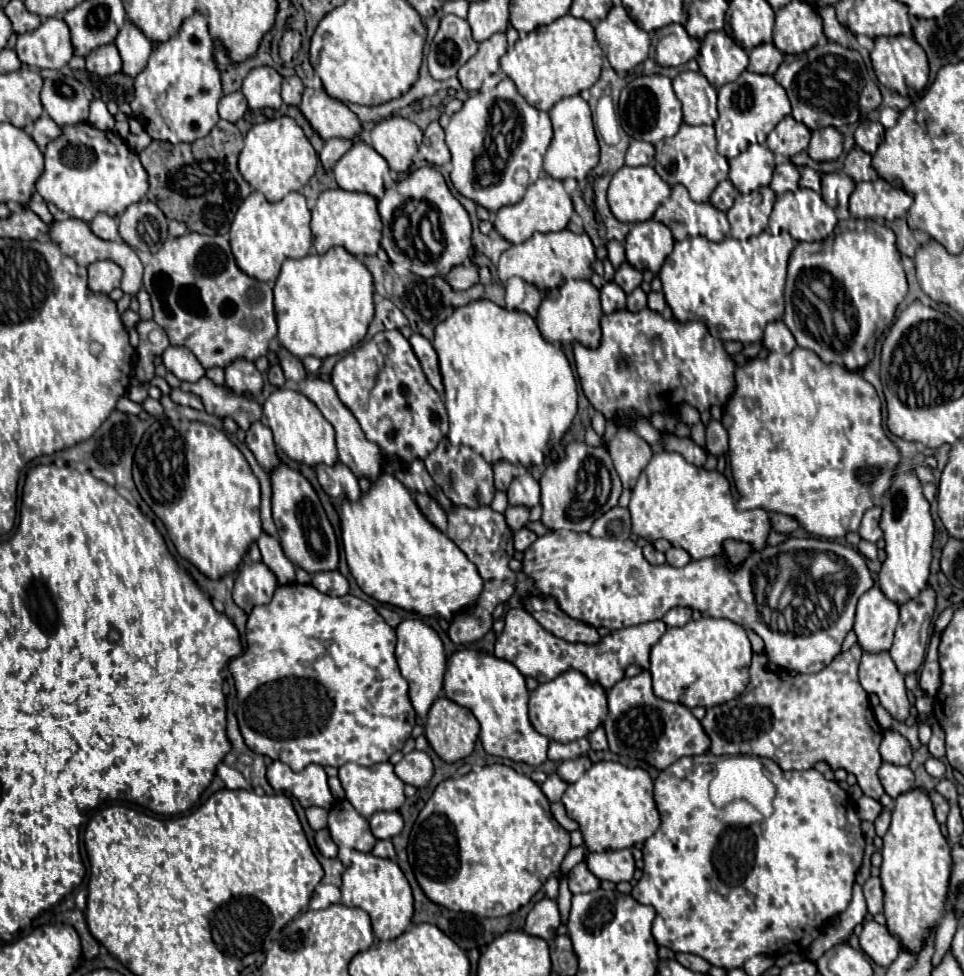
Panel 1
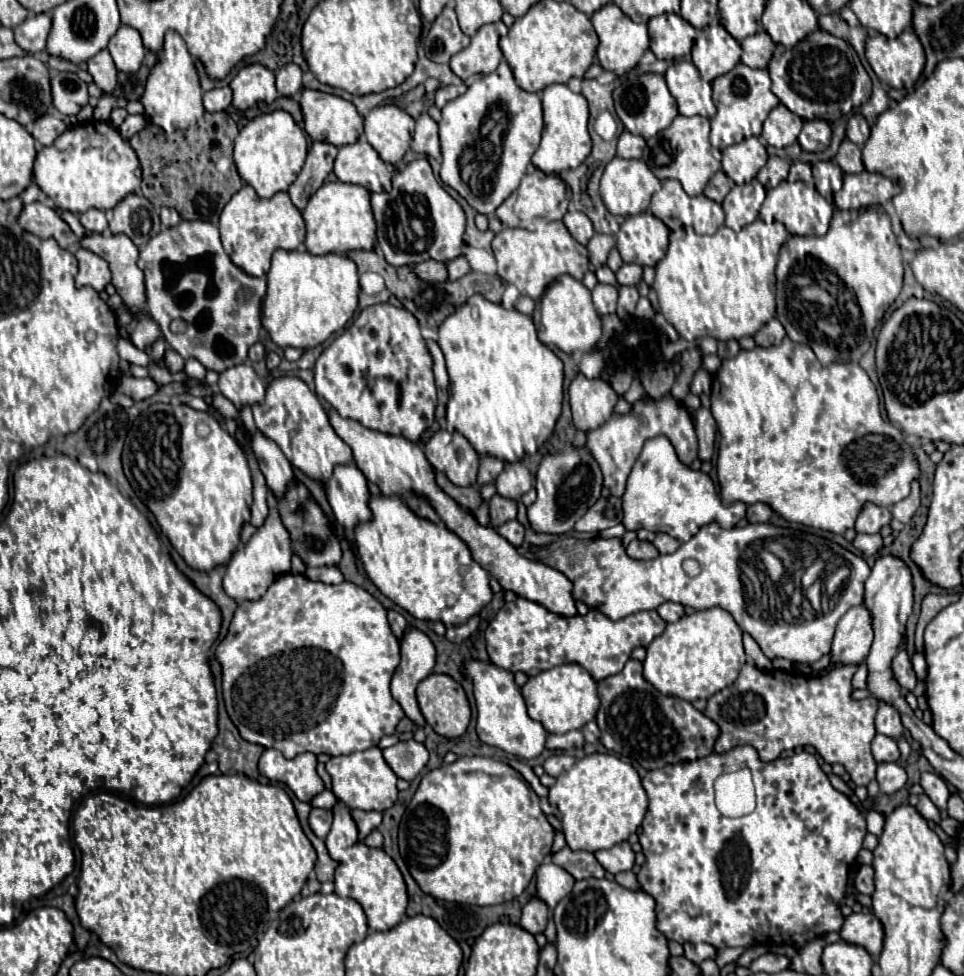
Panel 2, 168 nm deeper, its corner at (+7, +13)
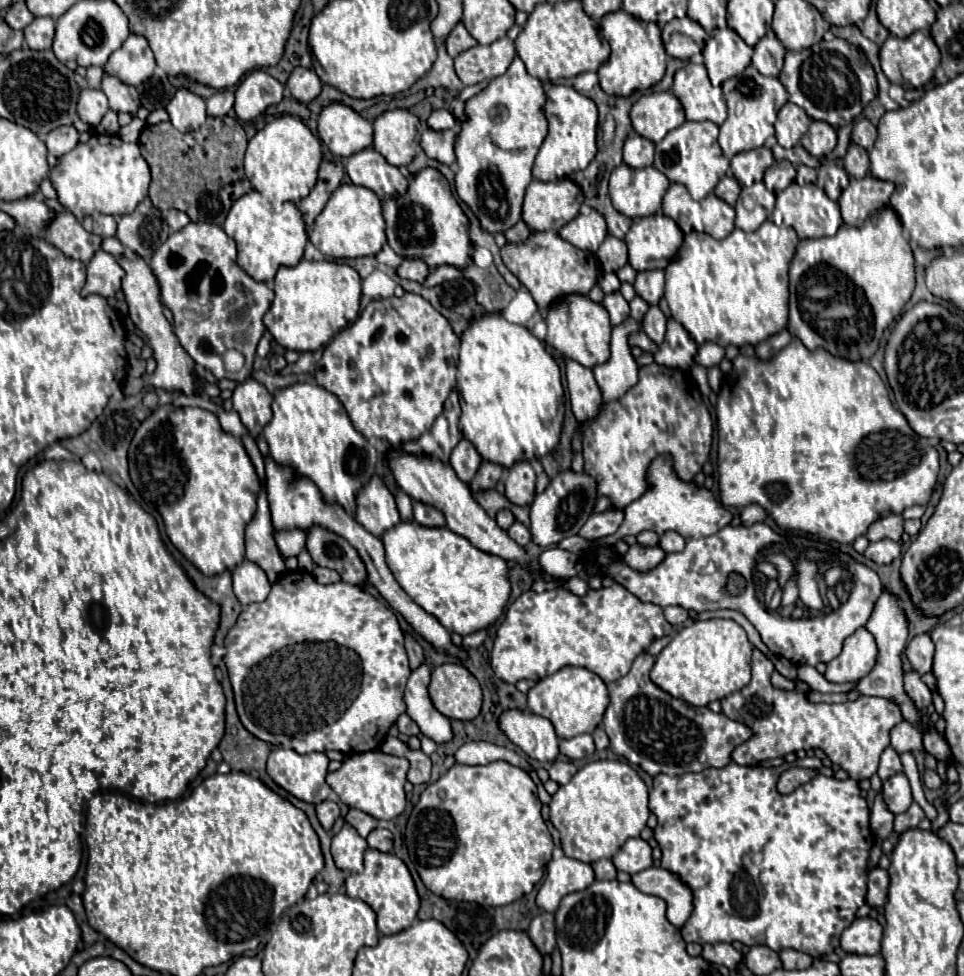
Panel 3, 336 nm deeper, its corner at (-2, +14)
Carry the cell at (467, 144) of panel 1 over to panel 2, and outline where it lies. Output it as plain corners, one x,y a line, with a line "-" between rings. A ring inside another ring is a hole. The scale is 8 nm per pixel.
502,59
494,73
472,83
464,95
442,107
442,181
456,189
478,213
494,213
496,207
520,185
520,179
530,165
530,157
540,143
542,127
540,95
522,91
514,83
508,63
-
470,151
476,161
482,159
474,171
470,171
468,163

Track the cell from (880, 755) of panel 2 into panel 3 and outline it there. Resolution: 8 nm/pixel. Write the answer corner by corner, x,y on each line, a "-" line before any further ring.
889,746
889,748
885,748
885,752
881,754
881,762
879,762
879,770
877,770
877,774
879,774
879,778
885,782
887,778
891,778
893,774
899,774
903,770
903,766
901,766
901,760
899,760
899,754

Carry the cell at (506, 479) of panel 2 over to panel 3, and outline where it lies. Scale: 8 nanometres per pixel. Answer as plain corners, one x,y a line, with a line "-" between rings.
527,460
517,462
509,468
509,474
505,480
505,496
509,502
517,506
531,504
535,496
535,470

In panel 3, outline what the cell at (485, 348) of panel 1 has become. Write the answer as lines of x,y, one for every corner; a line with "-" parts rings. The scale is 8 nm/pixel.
485,314
471,322
461,338
457,392
463,410
459,428
483,460
509,468
521,460
543,457
557,446
563,424
561,370
529,328
511,324
501,314

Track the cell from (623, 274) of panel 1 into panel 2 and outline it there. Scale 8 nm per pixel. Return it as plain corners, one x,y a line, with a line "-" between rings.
624,263
620,271
616,271
616,281
620,285
638,285
642,279
642,267
636,263

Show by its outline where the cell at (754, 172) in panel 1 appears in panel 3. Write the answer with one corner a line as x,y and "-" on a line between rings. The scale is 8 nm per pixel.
769,148
747,150
731,158
731,172
743,186
751,186
763,180
763,172
773,164
773,154

